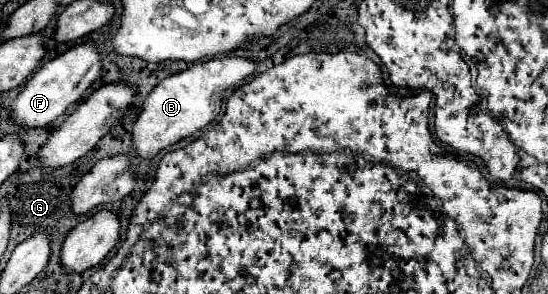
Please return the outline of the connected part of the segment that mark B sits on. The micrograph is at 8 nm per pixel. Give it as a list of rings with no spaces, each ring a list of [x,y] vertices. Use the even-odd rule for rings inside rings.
[[[221,56],[207,60],[203,64],[193,64],[191,68],[163,78],[143,100],[139,118],[133,124],[133,150],[143,158],[151,160],[159,150],[181,142],[203,130],[221,112],[223,94],[241,86],[257,68],[257,62],[239,56]]]

